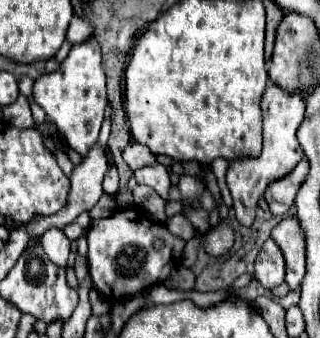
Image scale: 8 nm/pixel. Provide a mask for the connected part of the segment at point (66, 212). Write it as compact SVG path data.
M95 143L93 149L89 149L89 153L81 159L81 163L73 167L73 173L69 177L71 191L69 191L69 201L65 209L61 209L53 217L39 217L27 223L25 229L29 235L43 235L53 225L63 227L71 223L75 217L79 217L83 211L89 211L99 201L99 197L103 195L101 183L103 183L105 171L109 169L109 159L105 151L107 149L99 143Z

